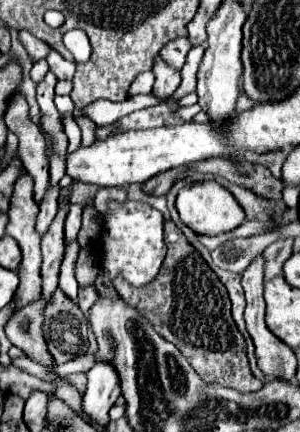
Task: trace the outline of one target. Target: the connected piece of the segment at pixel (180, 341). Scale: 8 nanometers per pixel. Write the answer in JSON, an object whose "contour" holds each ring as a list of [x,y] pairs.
{"contour":[[[166,220],[164,228],[168,232],[164,238],[168,254],[164,258],[162,270],[158,272],[158,278],[150,282],[150,286],[144,286],[144,290],[132,290],[132,286],[126,286],[122,278],[116,278],[116,290],[124,300],[146,306],[146,318],[152,322],[156,332],[182,348],[182,354],[202,376],[202,380],[228,386],[238,392],[260,390],[264,384],[256,380],[248,368],[246,344],[230,316],[230,298],[226,286],[218,280],[214,270],[210,270],[204,258],[188,244],[186,236],[182,232],[176,234],[170,230],[176,228],[172,220]]]}

